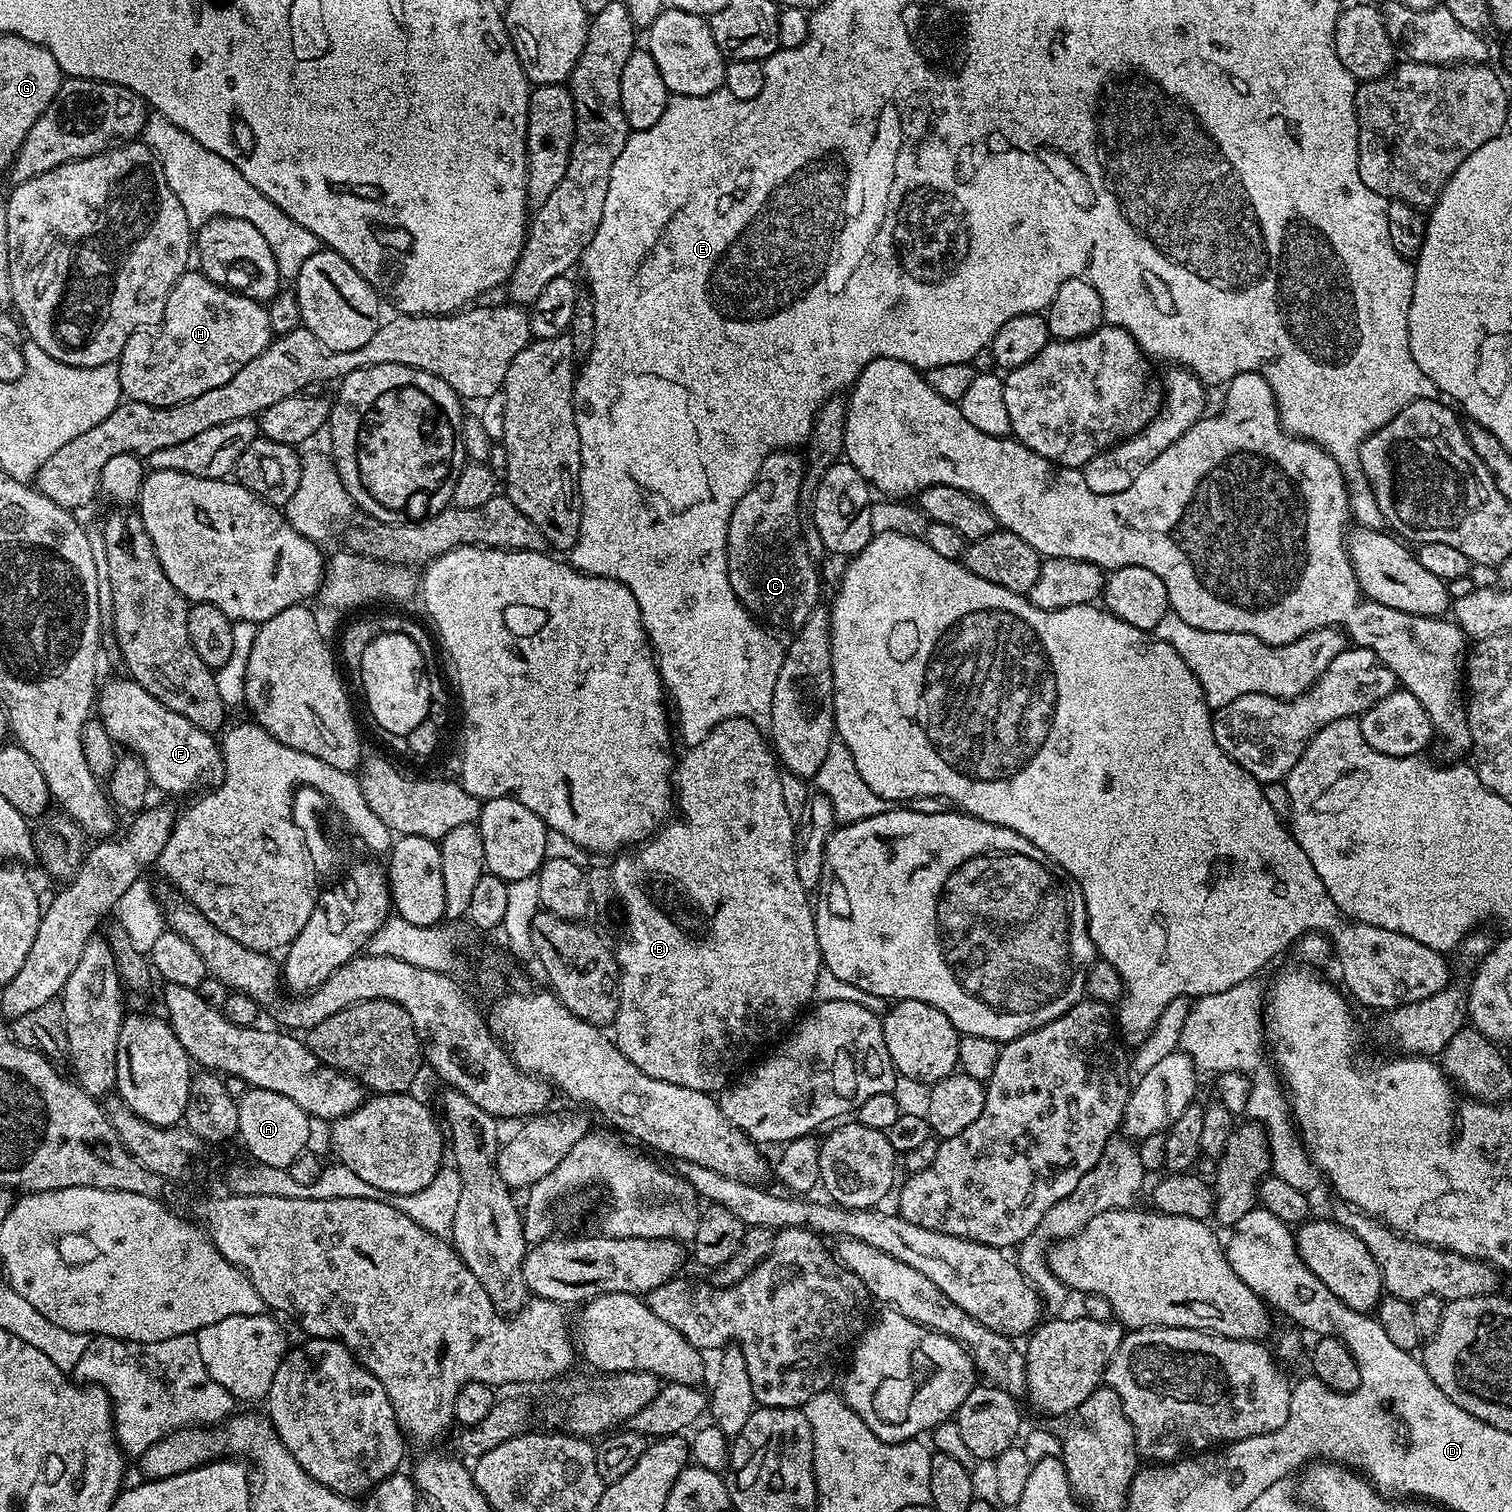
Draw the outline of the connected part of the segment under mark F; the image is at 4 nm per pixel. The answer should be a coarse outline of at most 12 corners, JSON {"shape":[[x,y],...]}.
{"shape":[[136,680],[103,681],[98,719],[164,792],[215,785],[213,733]]}

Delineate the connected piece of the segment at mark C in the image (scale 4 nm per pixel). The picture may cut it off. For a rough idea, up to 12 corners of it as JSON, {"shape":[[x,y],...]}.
{"shape":[[772,452],[728,527],[728,577],[769,629],[821,603],[798,524],[806,460]]}

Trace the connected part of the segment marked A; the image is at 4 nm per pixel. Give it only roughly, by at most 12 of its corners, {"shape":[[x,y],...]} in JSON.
{"shape":[[276,1092],[238,1103],[253,1161],[291,1169],[313,1121]]}

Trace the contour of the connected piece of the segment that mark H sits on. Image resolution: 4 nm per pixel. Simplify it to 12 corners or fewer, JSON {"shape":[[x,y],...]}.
{"shape":[[185,271],[130,334],[120,391],[157,406],[230,382],[274,333],[261,301]]}

